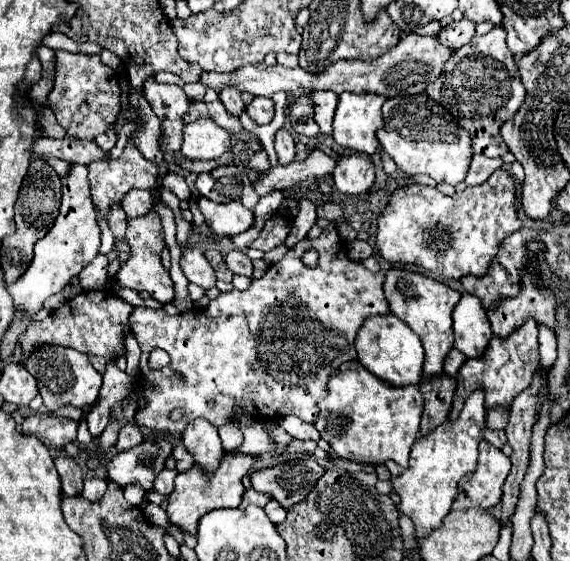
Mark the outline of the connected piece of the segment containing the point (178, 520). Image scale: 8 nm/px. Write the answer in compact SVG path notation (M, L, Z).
M235 454L235 456L223 456L223 462L219 464L219 470L215 476L205 478L205 474L199 470L199 466L193 466L191 470L177 474L175 488L167 498L167 516L169 522L177 528L181 528L185 534L197 534L197 524L201 516L215 508L237 508L241 504L241 496L245 492L241 478L253 470L253 456L249 454Z

